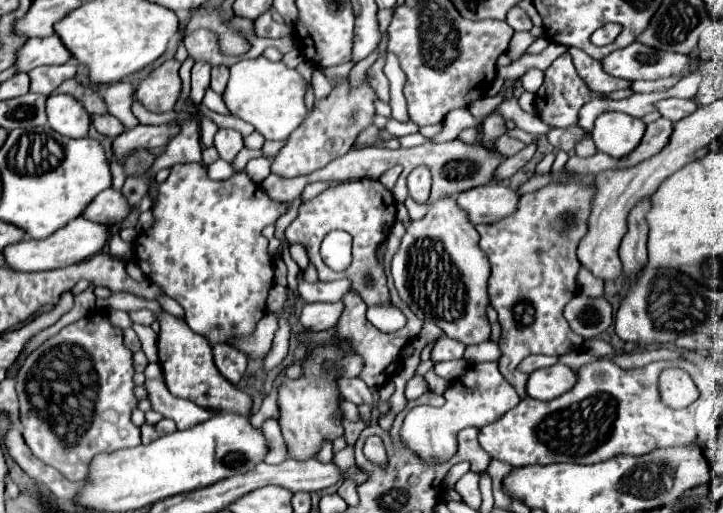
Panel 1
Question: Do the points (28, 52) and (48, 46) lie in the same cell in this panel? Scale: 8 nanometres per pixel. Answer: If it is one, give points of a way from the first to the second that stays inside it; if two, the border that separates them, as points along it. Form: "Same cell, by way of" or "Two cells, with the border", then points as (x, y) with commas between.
Same cell, by way of (38, 50)

